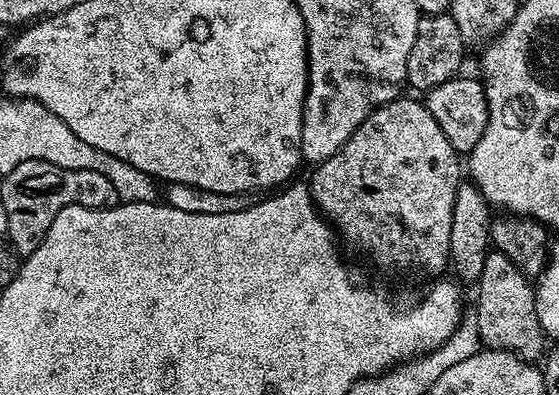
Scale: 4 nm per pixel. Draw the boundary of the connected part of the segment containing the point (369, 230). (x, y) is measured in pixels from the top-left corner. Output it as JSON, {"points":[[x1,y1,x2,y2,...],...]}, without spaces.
{"points":[[399,98,380,106,371,116,364,118,364,122,352,134,352,138,348,138,348,142,340,145,336,154,332,154,332,158,328,158,323,164,317,165,311,171,314,173,311,174,310,180,308,179,310,197,317,204,319,212,330,221,335,233,343,241,346,239,352,247,367,252,380,267,395,268,398,272,423,272,424,275,430,276,429,278,438,278,445,273,442,271,447,271,450,262,452,206,456,206,456,190,464,176,463,165,461,168,458,165,458,160,460,160,460,153,452,146,452,142,448,142,448,138,444,138,444,130,440,130,440,122,436,122,436,118,432,118,432,114,428,114,425,103,421,99,405,100,405,98]]}

